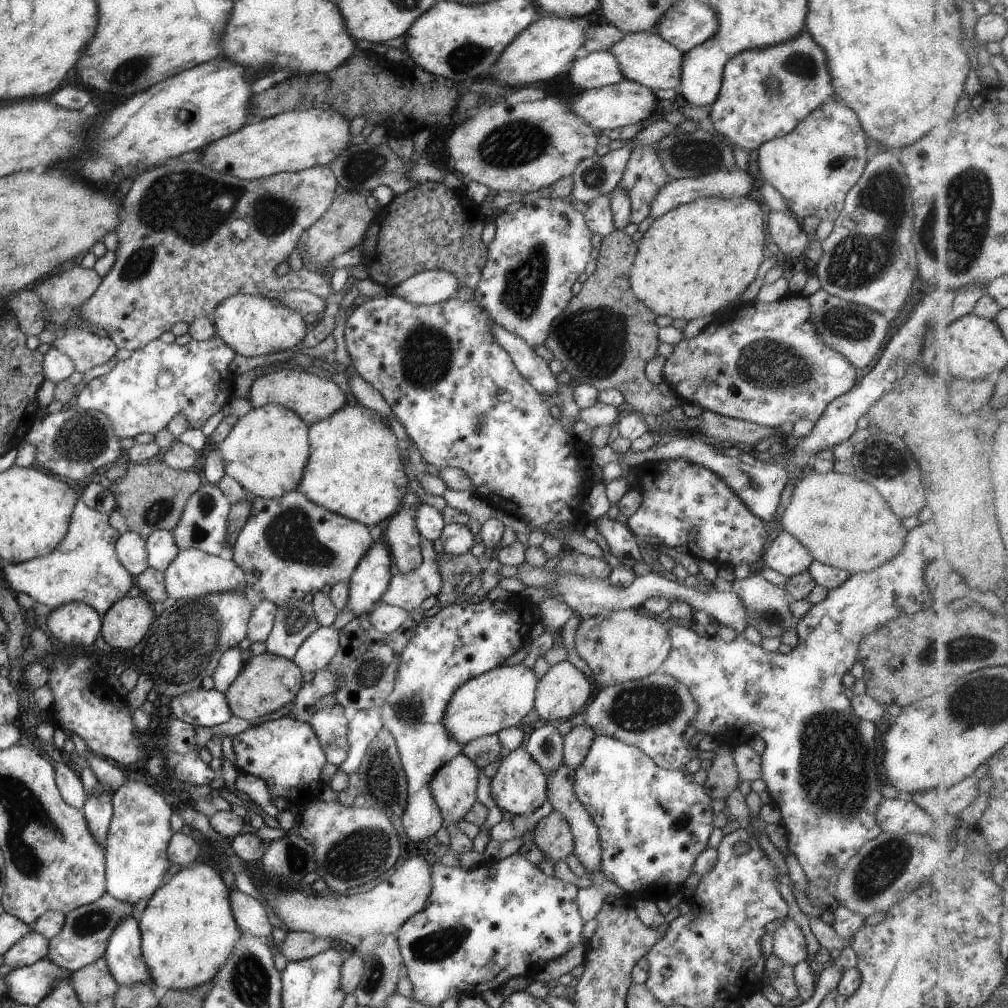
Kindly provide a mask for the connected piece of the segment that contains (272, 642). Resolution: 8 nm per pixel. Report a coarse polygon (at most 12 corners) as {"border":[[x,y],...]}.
{"border":[[313,603],[277,607],[267,651],[293,660],[318,628]]}

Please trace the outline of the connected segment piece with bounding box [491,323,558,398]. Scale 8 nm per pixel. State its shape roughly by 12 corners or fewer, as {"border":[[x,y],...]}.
{"border":[[494,323],[496,342],[520,374],[551,398],[558,383],[523,338]]}

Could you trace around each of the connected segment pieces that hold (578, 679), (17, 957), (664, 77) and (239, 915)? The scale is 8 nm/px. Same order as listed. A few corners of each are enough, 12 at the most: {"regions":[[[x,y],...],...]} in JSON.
{"regions":[[[566,660],[538,681],[533,708],[546,722],[577,714],[590,680]],[[32,930],[4,953],[8,966],[46,958],[49,940]],[[650,31],[625,33],[608,51],[629,81],[679,85],[684,53]],[[231,883],[231,910],[238,928],[267,937],[274,926],[258,899]]]}

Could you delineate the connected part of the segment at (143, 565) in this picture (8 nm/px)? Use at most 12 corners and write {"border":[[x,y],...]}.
{"border":[[128,530],[115,544],[134,578],[149,567],[146,541]]}

